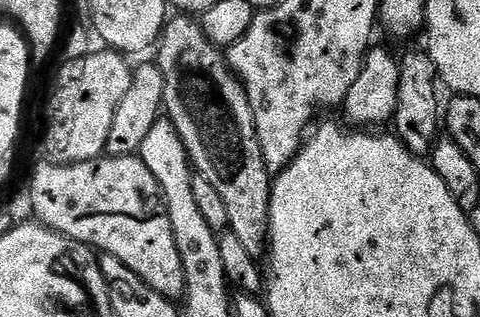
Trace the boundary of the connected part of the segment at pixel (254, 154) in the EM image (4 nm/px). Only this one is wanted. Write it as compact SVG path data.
M175 17L163 27L157 43L157 65L163 77L163 110L166 121L171 122L177 136L181 138L181 144L185 144L194 173L209 180L209 185L221 196L225 212L228 213L229 231L241 240L242 247L249 252L249 256L256 260L262 259L267 241L273 174L261 152L255 113L247 99L247 91L231 71L224 51L209 41L202 25L194 17Z

